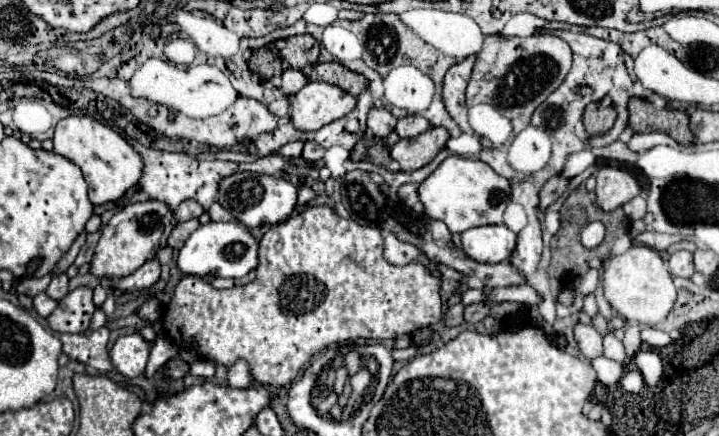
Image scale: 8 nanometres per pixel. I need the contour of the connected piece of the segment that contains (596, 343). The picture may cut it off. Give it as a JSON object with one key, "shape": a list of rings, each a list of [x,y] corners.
{"shape":[[[577,323],[573,327],[573,333],[575,333],[575,339],[577,339],[577,345],[579,345],[579,351],[587,357],[587,359],[595,359],[603,353],[603,347],[601,347],[601,335],[593,329],[593,325],[583,325],[583,323]]]}

